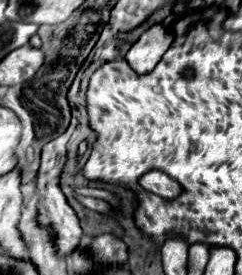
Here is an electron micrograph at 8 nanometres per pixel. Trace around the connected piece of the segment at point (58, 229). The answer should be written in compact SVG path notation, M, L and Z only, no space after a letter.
M70 125L60 137L52 139L50 143L44 145L42 149L42 165L40 165L40 171L38 171L38 191L40 191L40 201L38 201L38 219L42 225L48 225L52 227L54 235L56 235L56 245L58 245L58 251L60 255L68 255L70 251L76 249L76 245L80 243L82 239L82 229L80 229L80 221L78 221L78 215L76 211L70 207L62 187L60 187L60 175L62 175L62 169L64 165L68 163L68 143L70 143L70 137L74 133L76 125Z

